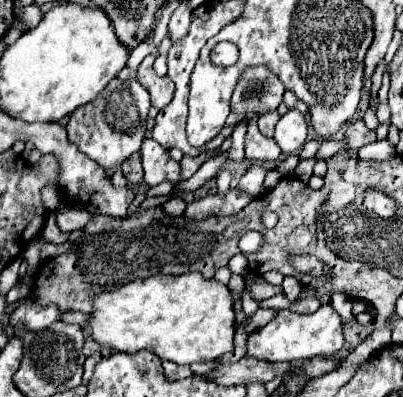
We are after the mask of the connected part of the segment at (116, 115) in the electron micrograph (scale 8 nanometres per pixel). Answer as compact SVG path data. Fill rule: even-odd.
M114 78L108 82L108 86L100 92L100 96L110 98L110 108L102 110L96 104L86 104L70 114L70 122L66 126L68 140L78 146L80 152L96 160L102 168L114 168L120 166L130 154L140 150L140 144L144 140L146 132L146 118L150 108L150 94L138 80L120 80Z

